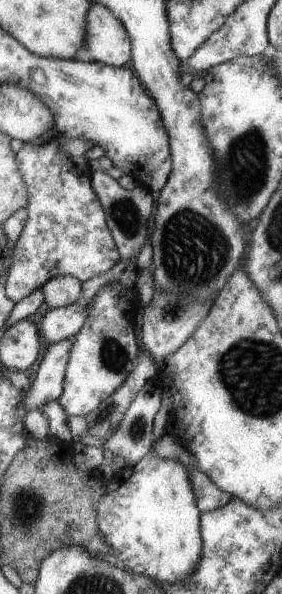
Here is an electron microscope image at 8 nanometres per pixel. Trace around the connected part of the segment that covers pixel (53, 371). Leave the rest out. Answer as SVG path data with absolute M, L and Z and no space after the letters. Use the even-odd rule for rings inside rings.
M73 339L55 342L43 354L35 380L29 390L24 392L23 406L25 414L31 410L39 410L47 402L57 401L63 393L65 372L69 362L69 352L73 346Z

